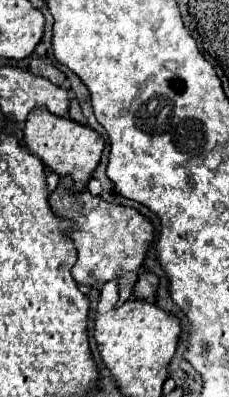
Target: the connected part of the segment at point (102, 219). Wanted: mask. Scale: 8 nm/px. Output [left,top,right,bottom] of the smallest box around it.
[49,178,155,306]

